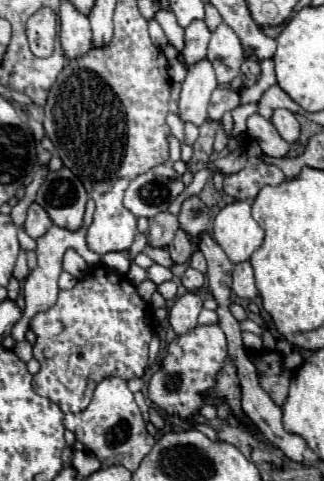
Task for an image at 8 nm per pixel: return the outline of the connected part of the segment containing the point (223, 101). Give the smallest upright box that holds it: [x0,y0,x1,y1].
[209,89,239,121]

